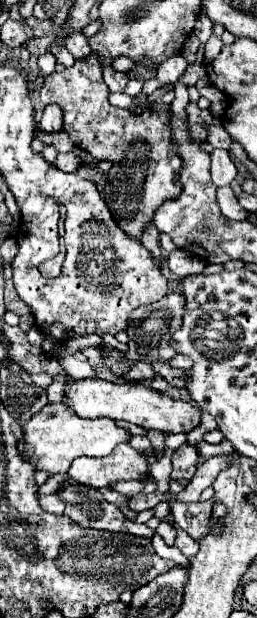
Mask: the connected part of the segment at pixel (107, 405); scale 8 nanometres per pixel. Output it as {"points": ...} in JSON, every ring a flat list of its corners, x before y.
{"points":[[99,377,87,379,71,379,65,385,65,405,79,417,95,419,95,417,109,417,109,419,123,419,131,421,143,429,161,429,165,433,187,433,195,429,201,421,199,409,191,403,181,399,171,399,165,393,153,391,143,383,111,383]]}

